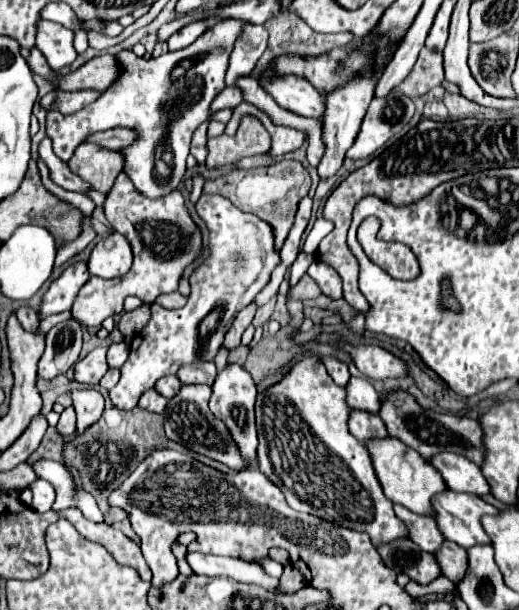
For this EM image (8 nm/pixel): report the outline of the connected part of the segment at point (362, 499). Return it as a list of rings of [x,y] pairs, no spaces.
[[[303,354],[297,362],[291,364],[289,372],[287,372],[277,384],[273,384],[271,388],[267,388],[267,390],[263,390],[263,392],[257,394],[257,404],[255,404],[257,434],[259,434],[257,464],[259,464],[261,472],[263,472],[265,476],[269,476],[269,480],[271,480],[277,488],[281,488],[281,492],[283,492],[285,498],[287,498],[287,504],[289,504],[291,508],[295,508],[297,512],[307,512],[307,514],[313,514],[313,516],[317,516],[317,518],[323,518],[323,520],[341,524],[341,526],[345,526],[345,528],[367,532],[367,534],[371,536],[373,546],[377,546],[377,544],[387,544],[387,542],[393,542],[393,540],[397,540],[397,538],[401,538],[401,536],[407,536],[405,524],[401,524],[401,520],[397,520],[397,516],[395,516],[395,512],[393,512],[393,504],[385,498],[383,488],[381,488],[381,484],[379,484],[379,480],[377,480],[377,476],[375,476],[375,472],[373,472],[373,464],[371,464],[371,460],[369,460],[367,448],[349,432],[349,426],[347,426],[349,412],[351,412],[351,408],[345,404],[345,390],[343,390],[341,386],[337,386],[337,384],[331,380],[331,376],[327,374],[327,370],[325,370],[321,358],[315,356],[315,354]]]

